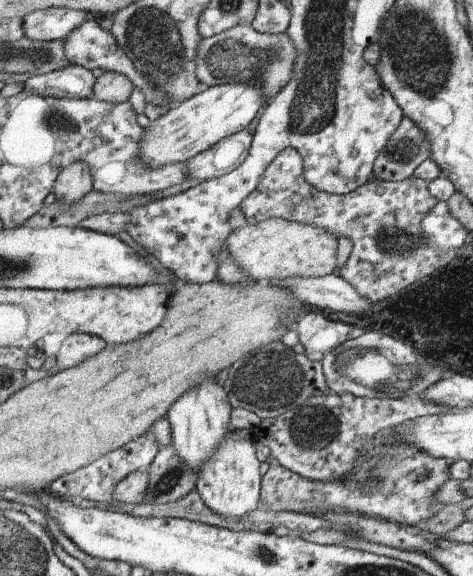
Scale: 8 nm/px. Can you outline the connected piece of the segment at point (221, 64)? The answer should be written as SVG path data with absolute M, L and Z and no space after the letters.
M238 25L226 32L216 34L216 36L204 37L202 44L198 46L197 76L201 82L208 87L234 83L248 83L259 86L264 90L264 98L276 98L292 80L294 74L294 64L298 58L296 44L287 32L284 34L262 34L253 25Z

